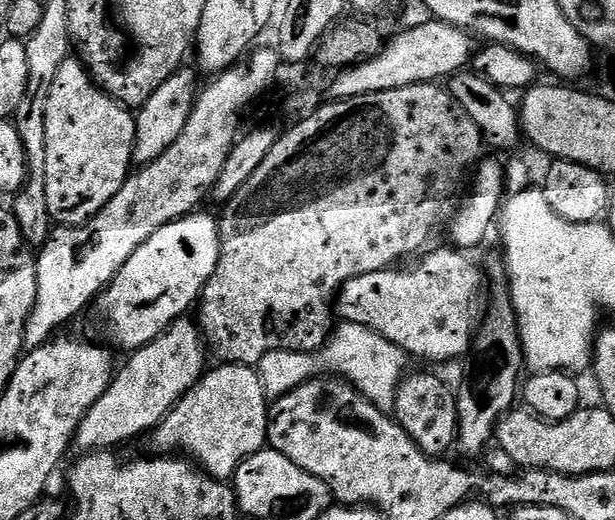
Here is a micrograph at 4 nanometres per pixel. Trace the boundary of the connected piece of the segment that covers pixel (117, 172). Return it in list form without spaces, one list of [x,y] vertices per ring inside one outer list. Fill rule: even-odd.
[[[71,56],[65,63],[60,65],[59,72],[51,84],[51,92],[47,96],[45,111],[47,112],[47,172],[45,173],[45,183],[47,184],[47,208],[49,209],[49,216],[54,223],[63,226],[82,226],[88,218],[95,217],[108,204],[111,196],[118,194],[123,188],[125,181],[129,179],[131,167],[134,165],[133,145],[135,144],[137,119],[130,107],[123,106],[121,103],[115,101],[111,95],[105,93],[93,81],[93,77],[89,75],[89,71],[85,69],[84,62],[76,56]]]

